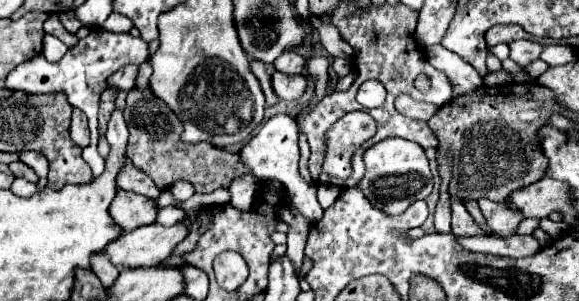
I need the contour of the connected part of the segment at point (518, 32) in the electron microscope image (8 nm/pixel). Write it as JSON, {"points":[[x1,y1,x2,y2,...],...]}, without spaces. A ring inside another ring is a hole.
{"points":[[495,25,495,27,491,27,491,29,485,33,485,39,487,39,487,47,493,47,493,45,497,45,497,43,511,43,511,41,515,41,515,39,535,39,535,41,541,43,541,45,549,45,549,41,555,43,553,39,533,37,533,35,529,35,529,33,527,33,523,27,519,27,519,25]]}

